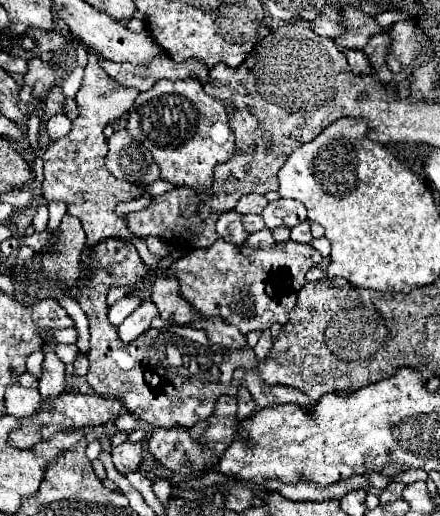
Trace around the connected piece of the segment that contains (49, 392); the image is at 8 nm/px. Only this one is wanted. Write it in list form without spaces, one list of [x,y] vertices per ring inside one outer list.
[[[49,340],[47,348],[44,349],[45,362],[43,362],[43,376],[39,380],[39,392],[43,396],[43,400],[51,400],[57,398],[59,394],[63,394],[65,390],[65,364],[57,358],[53,346],[57,342]]]

